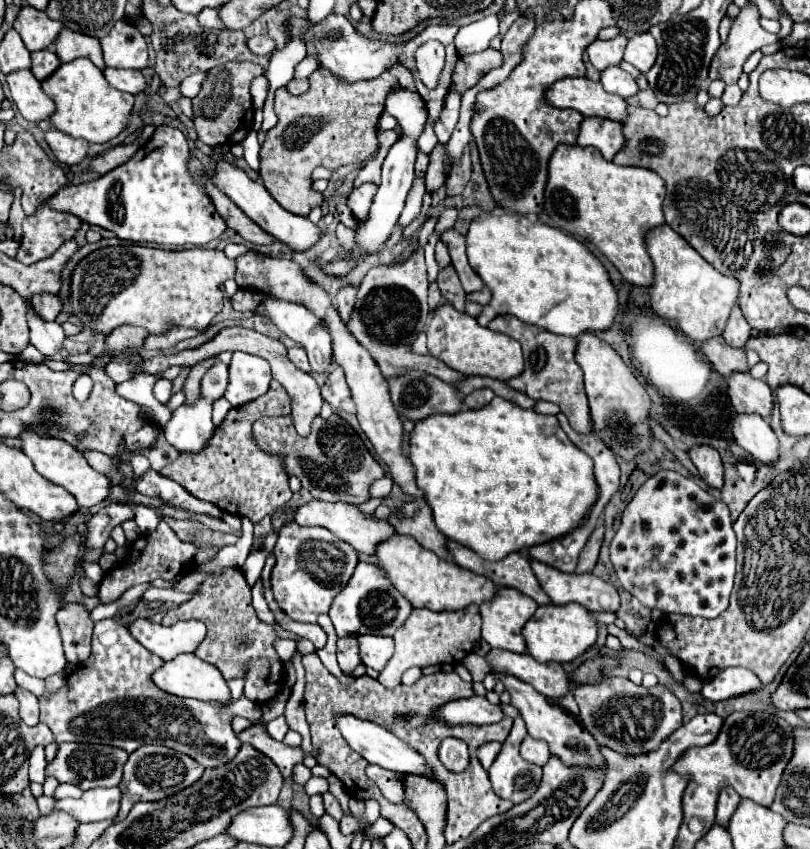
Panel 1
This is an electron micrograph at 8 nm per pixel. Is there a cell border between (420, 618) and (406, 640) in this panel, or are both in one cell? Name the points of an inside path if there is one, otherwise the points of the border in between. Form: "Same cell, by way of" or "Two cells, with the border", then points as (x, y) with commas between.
Same cell, by way of (415, 630)

